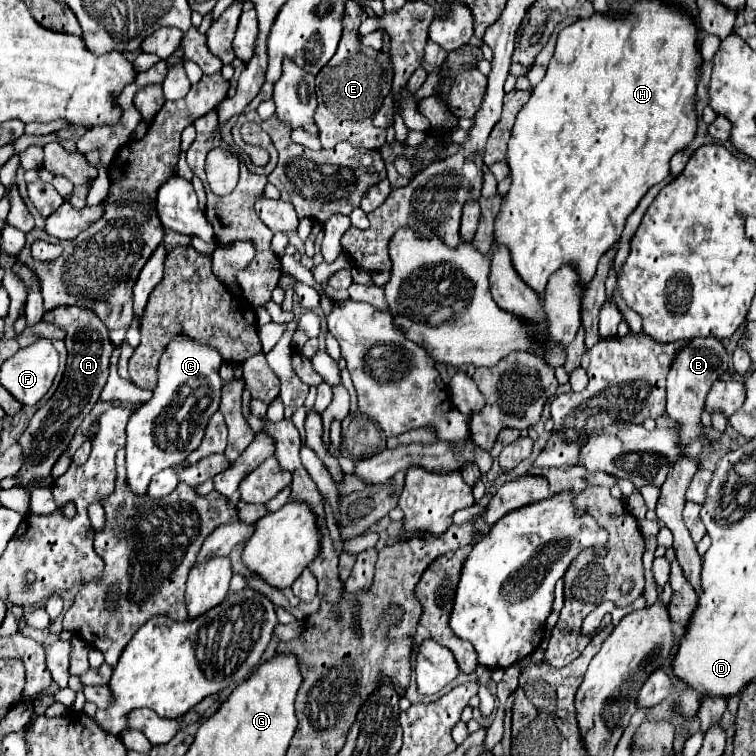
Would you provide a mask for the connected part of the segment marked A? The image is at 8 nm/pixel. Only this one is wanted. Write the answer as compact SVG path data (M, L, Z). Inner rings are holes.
M59 307L59 329L63 329L65 345L67 345L67 369L61 379L61 385L53 393L53 397L37 409L29 427L19 437L19 445L25 453L25 465L17 473L19 483L29 483L37 477L47 477L51 467L65 451L69 441L73 439L75 429L81 425L85 415L93 409L99 399L99 393L109 377L109 359L115 345L109 339L109 331L105 323L91 311L83 307Z

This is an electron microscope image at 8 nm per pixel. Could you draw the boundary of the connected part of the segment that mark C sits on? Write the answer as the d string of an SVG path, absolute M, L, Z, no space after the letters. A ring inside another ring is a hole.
M185 333L171 337L159 359L159 381L153 397L143 403L127 423L127 483L135 495L145 495L153 475L167 467L175 467L199 447L209 417L219 407L221 353ZM177 397L177 403L175 403Z

